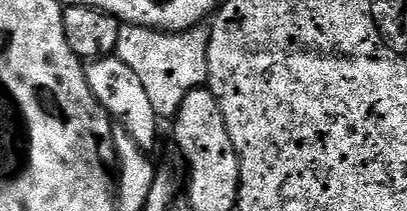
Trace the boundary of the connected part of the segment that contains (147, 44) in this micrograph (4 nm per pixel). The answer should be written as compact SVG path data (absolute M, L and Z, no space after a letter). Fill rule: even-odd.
M124 24L118 34L118 46L115 56L134 74L138 74L146 95L150 98L150 106L154 106L157 117L175 117L176 111L182 106L186 94L196 88L205 87L208 83L208 34L209 29L204 26L188 28L185 32L161 32L159 28L143 28L137 24Z

